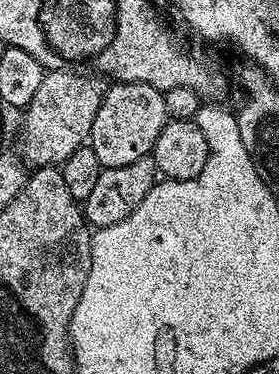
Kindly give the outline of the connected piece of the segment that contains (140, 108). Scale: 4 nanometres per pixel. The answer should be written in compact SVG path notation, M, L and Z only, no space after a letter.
M120 81L108 88L101 107L97 107L97 119L93 119L89 144L103 169L125 167L137 163L137 159L151 156L157 135L161 135L168 120L160 90L145 83Z

